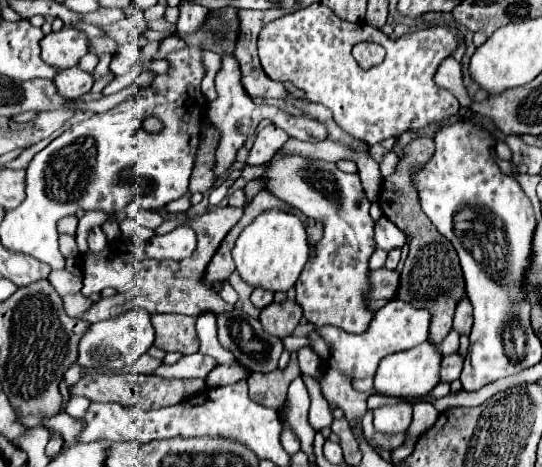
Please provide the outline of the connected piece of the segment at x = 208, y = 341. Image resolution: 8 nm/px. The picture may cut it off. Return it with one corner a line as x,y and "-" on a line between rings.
205,312
197,318
195,322
195,330
197,330
197,338
199,338
199,352
209,355
217,360
217,364
229,364
229,366
243,366
235,356
231,356
231,352
227,352
219,340
217,340
217,332
215,332
215,314

